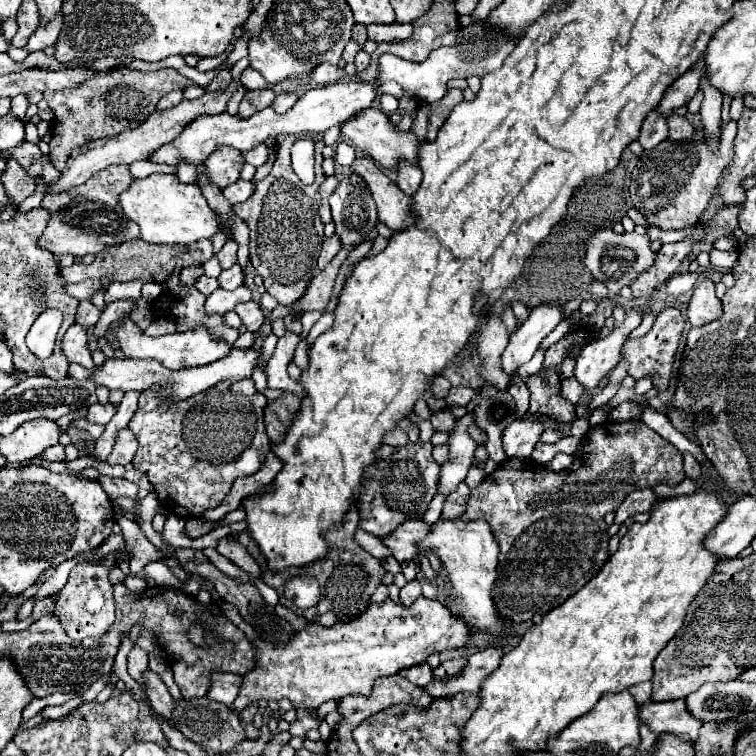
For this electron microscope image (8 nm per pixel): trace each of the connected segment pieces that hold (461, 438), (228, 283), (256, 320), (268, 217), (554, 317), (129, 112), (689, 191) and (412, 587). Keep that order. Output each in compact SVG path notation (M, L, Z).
M467 412L463 418L455 422L455 428L449 432L449 460L441 466L441 478L439 478L439 492L451 494L459 482L465 480L467 470L473 464L473 454L479 446L475 438L469 434L469 426L477 426L477 418L473 412Z
M235 264L235 266L227 268L227 270L223 270L217 280L219 280L219 286L223 290L235 290L237 286L243 284L243 270L241 270L239 264Z
M249 300L249 302L243 302L243 304L235 306L235 312L239 314L243 326L249 332L257 332L261 328L261 324L265 322L265 314L263 314L263 310L259 308L259 304L255 300Z
M323 134L312 135L315 140L315 182L311 186L305 186L297 174L291 168L289 150L295 140L301 136L279 136L275 140L275 164L269 172L269 176L261 182L257 182L253 196L247 202L235 204L235 214L247 222L251 230L251 264L257 270L257 274L263 278L263 284L267 292L277 298L279 304L293 304L297 302L305 288L307 288L307 272L309 280L313 278L313 268L317 264L317 256L323 244L323 222L317 212L315 194L321 182L325 180L325 174L321 170L321 148L324 147Z
M541 304L531 310L525 324L521 324L509 338L507 348L501 354L501 368L513 374L521 364L529 362L539 348L539 342L563 320L561 306Z
M113 68L107 72L95 72L95 78L83 82L75 90L45 90L43 98L49 108L53 108L53 128L49 142L49 158L57 170L63 170L69 152L97 138L107 138L121 134L123 130L139 126L157 106L157 102L183 86L183 90L193 84L189 78L181 76L173 68L161 68L157 72L141 72L131 68Z
M729 122L721 128L719 152L713 154L705 146L703 126L696 128L693 140L687 142L661 142L651 150L643 150L637 166L631 174L631 198L635 210L639 210L649 226L661 230L683 230L697 224L701 214L707 210L723 168L733 158L733 138L737 132L737 122Z
M417 580L407 582L407 584L401 588L401 602L403 602L405 606L411 606L419 596L421 596L421 584L419 584Z

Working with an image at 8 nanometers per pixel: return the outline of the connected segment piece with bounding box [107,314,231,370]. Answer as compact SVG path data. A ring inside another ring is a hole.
M125 314L119 324L115 328L107 330L107 336L117 338L121 352L125 354L125 358L141 358L141 360L157 360L161 362L165 368L169 370L183 370L183 368L193 368L193 366L205 366L211 364L223 356L229 354L231 346L221 342L221 340L213 340L209 336L209 330L205 326L199 326L195 330L189 332L175 332L175 334L167 334L167 336L147 336L133 320L129 314Z

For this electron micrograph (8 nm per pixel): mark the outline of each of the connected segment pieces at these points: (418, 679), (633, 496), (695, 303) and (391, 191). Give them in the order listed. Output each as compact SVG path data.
M427 662L417 664L417 666L411 666L411 668L403 668L403 670L399 670L399 674L401 674L403 678L407 678L409 682L417 684L417 686L425 686L425 684L433 678L431 666L429 666Z
M647 488L627 494L627 498L623 500L623 504L619 506L619 510L615 514L615 524L623 524L627 518L631 518L637 512L651 512L651 506L657 500L659 498L653 494L653 490L647 490Z
M703 280L701 284L697 284L689 306L687 306L687 320L691 326L703 326L707 322L719 320L723 314L723 304L721 300L715 296L715 286L711 280Z
M369 156L355 158L351 168L367 182L367 188L371 190L371 196L377 204L379 220L383 224L387 224L391 230L401 230L413 224L413 216L409 210L411 196L403 194L403 190L399 190L399 186L393 184Z

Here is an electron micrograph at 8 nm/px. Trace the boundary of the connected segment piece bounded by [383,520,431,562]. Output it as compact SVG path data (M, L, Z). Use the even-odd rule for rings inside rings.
M411 520L399 526L391 536L383 538L383 544L391 548L393 558L399 562L403 560L413 560L415 554L419 552L419 542L431 532L431 524L423 520Z

